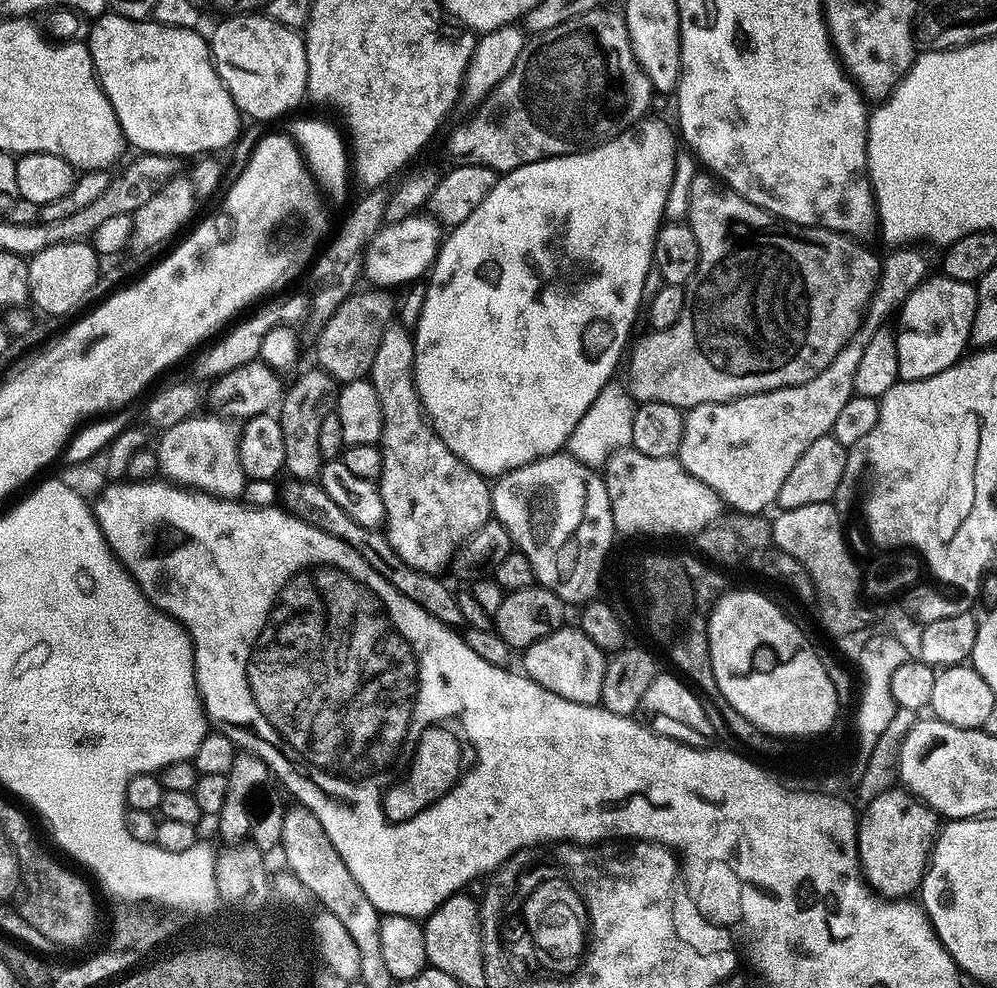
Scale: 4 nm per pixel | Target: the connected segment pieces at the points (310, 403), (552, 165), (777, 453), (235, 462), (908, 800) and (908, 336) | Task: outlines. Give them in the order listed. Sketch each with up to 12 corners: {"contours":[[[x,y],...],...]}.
{"contours":[[[306,369],[279,401],[284,466],[315,481],[318,429],[334,411],[338,381]],[[645,118],[505,172],[412,375],[481,476],[613,379],[678,175]],[[861,349],[804,384],[687,409],[678,459],[760,514],[854,395]],[[193,414],[159,433],[172,484],[236,500],[238,428]],[[900,786],[856,829],[865,879],[889,898],[925,879],[941,817]],[[921,280],[899,309],[900,380],[965,355],[976,288]]]}

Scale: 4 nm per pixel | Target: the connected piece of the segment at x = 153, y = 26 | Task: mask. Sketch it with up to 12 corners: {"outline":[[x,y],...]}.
{"outline":[[101,14],[96,78],[141,153],[231,149],[241,113],[191,28]]}

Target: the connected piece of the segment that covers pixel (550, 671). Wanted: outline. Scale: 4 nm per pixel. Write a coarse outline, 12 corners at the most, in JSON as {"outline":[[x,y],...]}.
{"outline":[[562,626],[523,649],[523,675],[600,704],[606,653]]}

